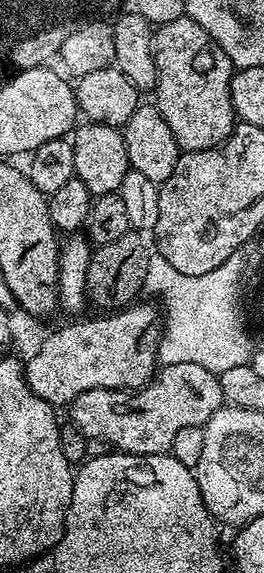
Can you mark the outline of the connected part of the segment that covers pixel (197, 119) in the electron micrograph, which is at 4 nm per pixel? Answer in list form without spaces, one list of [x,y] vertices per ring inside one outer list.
[[[187,16],[178,20],[170,20],[166,24],[156,26],[152,36],[152,47],[156,60],[156,88],[154,104],[162,112],[162,120],[170,124],[170,132],[174,132],[174,140],[181,151],[209,150],[222,145],[236,127],[238,115],[232,103],[232,75],[234,67],[232,61],[218,48],[218,44],[192,18]]]

